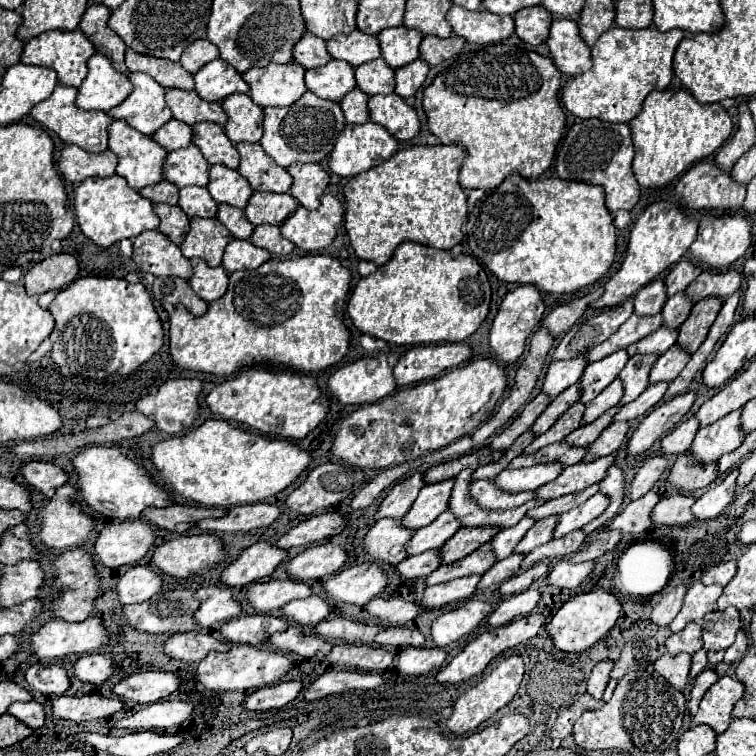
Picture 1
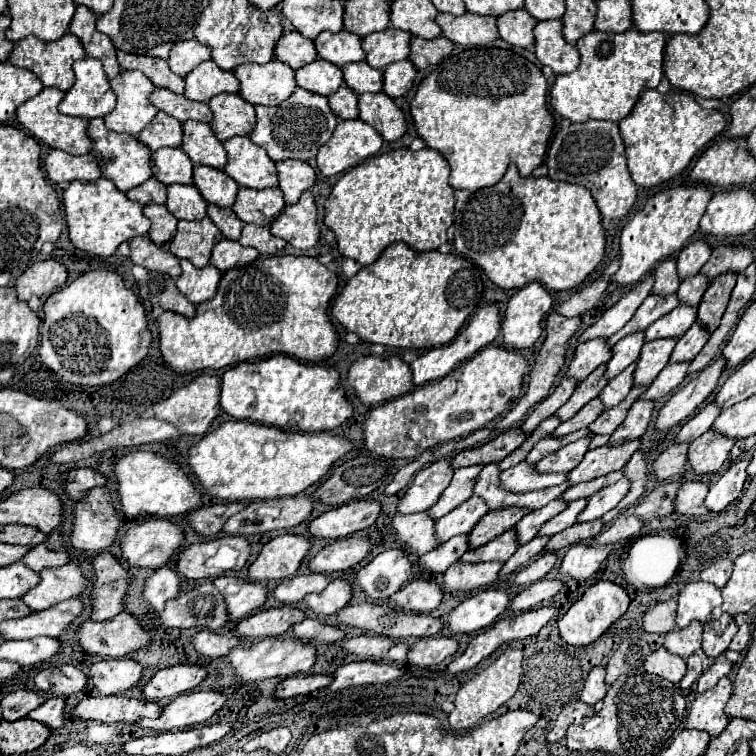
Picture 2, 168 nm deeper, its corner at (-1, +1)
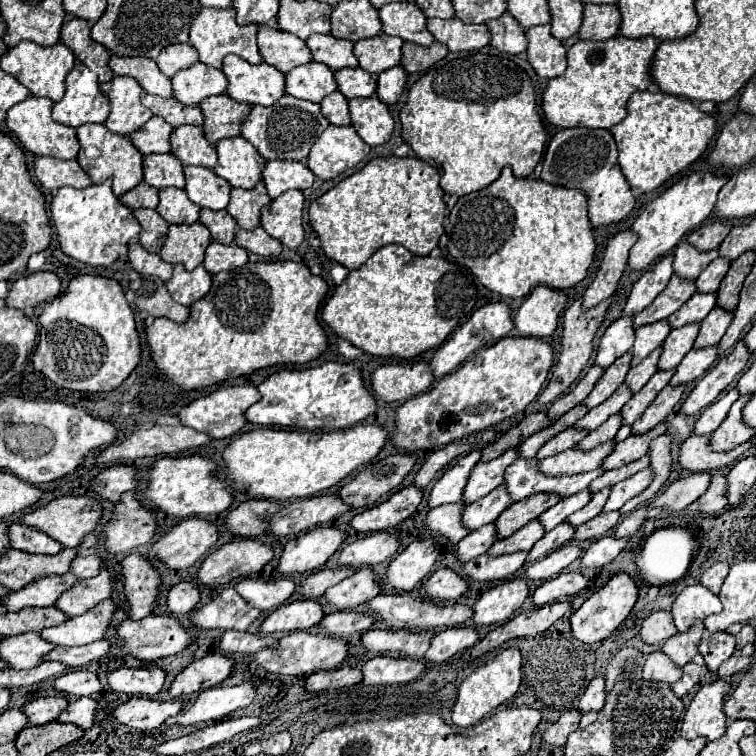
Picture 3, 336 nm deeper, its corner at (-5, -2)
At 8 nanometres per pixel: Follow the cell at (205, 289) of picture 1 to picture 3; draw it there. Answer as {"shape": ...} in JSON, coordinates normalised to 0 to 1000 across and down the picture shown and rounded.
{"shape":[[[233,349],[228,368],[220,373],[220,384],[225,386],[225,392],[243,405],[251,405],[254,399],[265,397],[278,378],[280,365],[270,357],[270,352],[262,352],[249,360],[243,352]]]}

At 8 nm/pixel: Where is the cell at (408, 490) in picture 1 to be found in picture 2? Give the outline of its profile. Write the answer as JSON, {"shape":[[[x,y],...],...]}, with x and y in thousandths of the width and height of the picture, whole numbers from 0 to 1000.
{"shape":[[[582,607],[561,618],[550,626],[548,636],[540,642],[540,649],[526,665],[526,679],[550,679],[563,676],[569,668],[579,663],[585,649],[593,644],[598,634],[595,607]]]}

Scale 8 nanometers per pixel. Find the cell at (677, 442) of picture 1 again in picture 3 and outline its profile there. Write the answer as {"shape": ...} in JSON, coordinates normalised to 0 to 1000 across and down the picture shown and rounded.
{"shape":[[[966,513],[966,519],[960,519],[952,529],[947,529],[942,537],[937,537],[929,545],[929,550],[923,553],[918,574],[942,574],[955,561],[955,556],[960,553],[966,537],[976,529],[976,524],[979,524],[976,513]]]}

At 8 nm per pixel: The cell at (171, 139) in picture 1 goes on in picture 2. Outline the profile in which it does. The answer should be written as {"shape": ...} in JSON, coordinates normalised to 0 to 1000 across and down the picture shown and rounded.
{"shape":[[[212,147],[201,157],[201,163],[188,171],[183,184],[190,192],[196,192],[201,200],[206,200],[212,194],[238,194],[238,189],[243,184],[241,163],[235,157],[230,157],[230,155]]]}

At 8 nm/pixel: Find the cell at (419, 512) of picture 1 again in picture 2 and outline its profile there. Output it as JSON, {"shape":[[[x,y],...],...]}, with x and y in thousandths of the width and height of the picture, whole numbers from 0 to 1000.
{"shape":[[[614,618],[614,620],[603,620],[598,639],[593,642],[593,647],[587,647],[587,655],[582,655],[582,660],[563,676],[571,687],[582,687],[590,679],[595,679],[598,673],[603,673],[608,665],[614,665],[616,660],[624,657],[624,644],[627,644],[627,634],[635,626],[638,618]]]}

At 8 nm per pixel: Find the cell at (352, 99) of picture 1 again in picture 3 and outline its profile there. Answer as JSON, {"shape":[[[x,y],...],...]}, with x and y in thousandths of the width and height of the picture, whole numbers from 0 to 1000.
{"shape":[[[450,122],[434,124],[434,127],[423,135],[423,143],[426,143],[429,156],[434,156],[437,164],[444,164],[444,167],[460,167],[460,164],[463,164],[460,132],[458,132]]]}

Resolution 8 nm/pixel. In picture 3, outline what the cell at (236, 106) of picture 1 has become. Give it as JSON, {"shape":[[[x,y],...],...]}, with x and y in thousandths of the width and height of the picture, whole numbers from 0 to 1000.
{"shape":[[[291,124],[270,130],[270,135],[265,135],[265,146],[270,151],[270,180],[278,190],[286,190],[294,180],[307,183],[317,177],[317,161],[325,156],[331,140]]]}

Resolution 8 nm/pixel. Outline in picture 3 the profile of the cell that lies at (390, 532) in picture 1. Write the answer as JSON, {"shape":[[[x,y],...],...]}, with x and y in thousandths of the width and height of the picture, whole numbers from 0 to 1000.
{"shape":[[[603,664],[603,667],[587,667],[587,669],[579,669],[579,672],[571,672],[566,685],[563,685],[563,693],[577,704],[577,706],[585,706],[590,709],[598,720],[608,717],[622,701],[614,696],[611,690],[611,680],[614,680],[614,664]]]}

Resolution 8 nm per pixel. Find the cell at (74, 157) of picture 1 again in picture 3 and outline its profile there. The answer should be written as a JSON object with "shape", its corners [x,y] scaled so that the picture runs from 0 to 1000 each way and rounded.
{"shape":[[[50,209],[45,214],[45,230],[50,241],[61,249],[82,249],[82,246],[95,246],[95,249],[114,249],[119,246],[116,230],[106,222],[103,214],[98,212],[77,212],[77,209]]]}

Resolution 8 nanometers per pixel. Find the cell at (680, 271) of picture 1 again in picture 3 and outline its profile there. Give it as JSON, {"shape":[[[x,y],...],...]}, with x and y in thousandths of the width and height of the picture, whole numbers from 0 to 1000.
{"shape":[[[937,294],[921,304],[915,304],[910,310],[910,320],[915,325],[921,325],[923,331],[942,331],[942,328],[950,328],[952,320],[963,312],[963,307],[968,304],[968,296],[966,294]]]}

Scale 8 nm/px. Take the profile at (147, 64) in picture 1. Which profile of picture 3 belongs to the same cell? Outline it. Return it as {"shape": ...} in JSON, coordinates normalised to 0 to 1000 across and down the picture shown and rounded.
{"shape":[[[146,74],[143,87],[151,98],[156,101],[175,101],[190,122],[196,124],[206,124],[214,130],[225,130],[228,127],[228,108],[225,103],[220,103],[204,79],[198,77],[156,77],[156,74]]]}

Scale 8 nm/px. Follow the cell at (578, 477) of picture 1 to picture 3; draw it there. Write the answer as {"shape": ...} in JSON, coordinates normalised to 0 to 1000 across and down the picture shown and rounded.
{"shape":[[[873,558],[870,563],[865,563],[854,574],[833,574],[828,582],[815,587],[815,593],[812,593],[812,598],[807,603],[802,603],[796,619],[810,622],[810,619],[820,619],[820,616],[828,616],[828,614],[849,606],[852,601],[857,601],[860,585],[868,577],[878,574],[881,569],[884,569],[884,558]]]}

